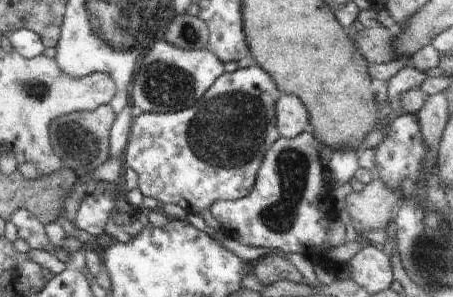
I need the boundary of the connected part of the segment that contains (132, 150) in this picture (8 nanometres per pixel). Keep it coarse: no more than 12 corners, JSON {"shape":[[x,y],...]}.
{"shape":[[258,65],[142,113],[123,163],[187,214],[247,197],[280,138]]}

